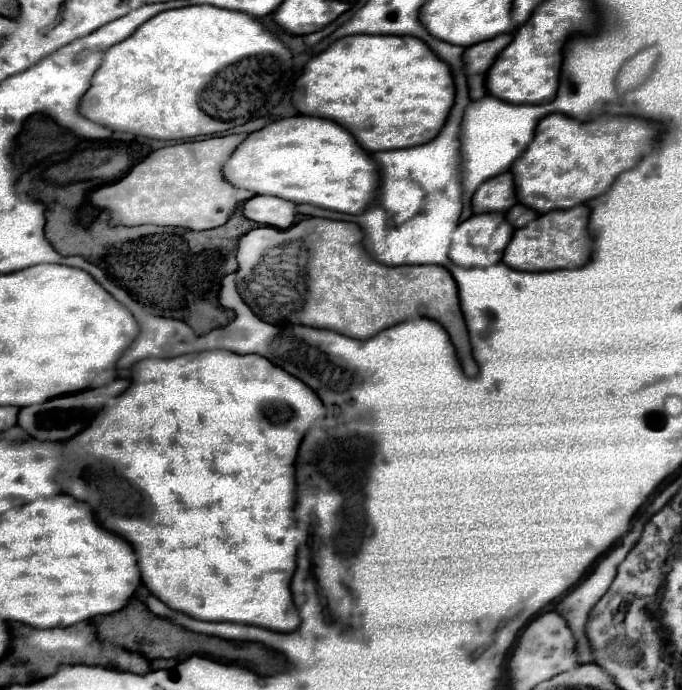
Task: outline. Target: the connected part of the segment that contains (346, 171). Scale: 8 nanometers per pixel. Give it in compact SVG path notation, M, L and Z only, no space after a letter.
M303 114L273 120L249 134L223 166L223 176L235 188L345 214L361 214L373 202L379 182L375 162L343 126Z

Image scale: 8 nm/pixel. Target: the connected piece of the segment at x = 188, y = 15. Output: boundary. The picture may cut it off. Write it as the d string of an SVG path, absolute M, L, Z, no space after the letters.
M215 6L167 10L141 24L127 40L103 52L103 64L79 102L79 114L113 132L129 132L155 140L183 140L231 130L247 120L267 116L293 80L293 54L253 16Z

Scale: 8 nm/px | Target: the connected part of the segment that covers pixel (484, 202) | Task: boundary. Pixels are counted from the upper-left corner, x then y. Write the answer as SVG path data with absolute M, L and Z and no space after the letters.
M511 172L499 174L493 180L483 182L473 196L473 214L483 212L507 212L517 204Z

